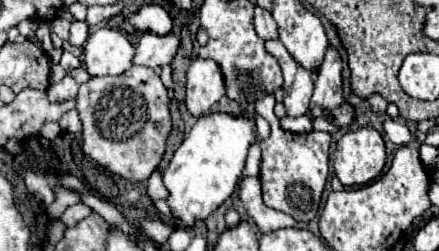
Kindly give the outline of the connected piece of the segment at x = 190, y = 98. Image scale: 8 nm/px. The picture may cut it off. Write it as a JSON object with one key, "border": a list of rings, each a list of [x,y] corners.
{"border":[[[194,59],[186,73],[184,105],[190,115],[208,115],[224,97],[224,81],[220,67],[212,59]]]}

